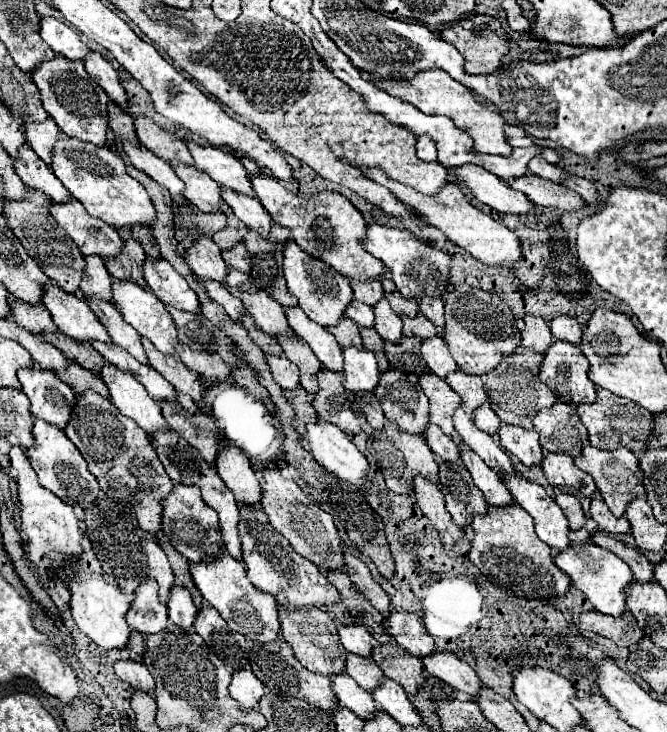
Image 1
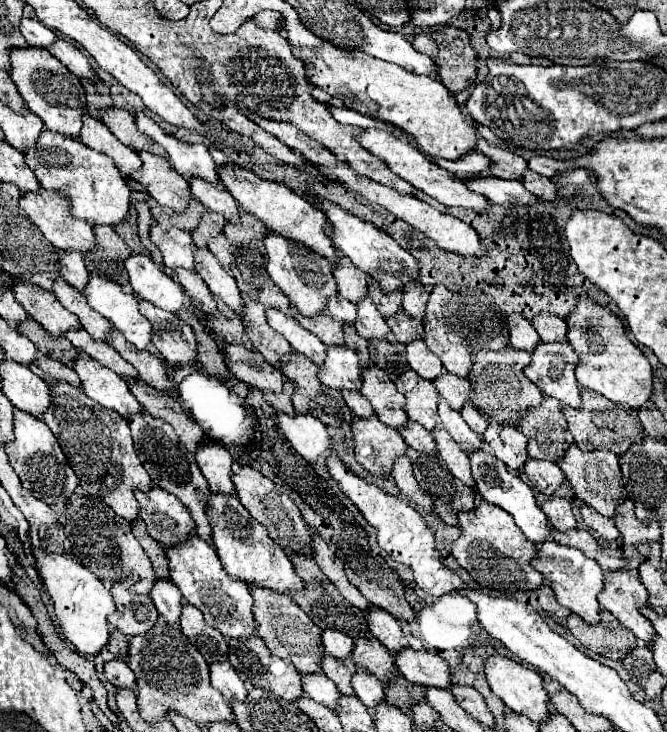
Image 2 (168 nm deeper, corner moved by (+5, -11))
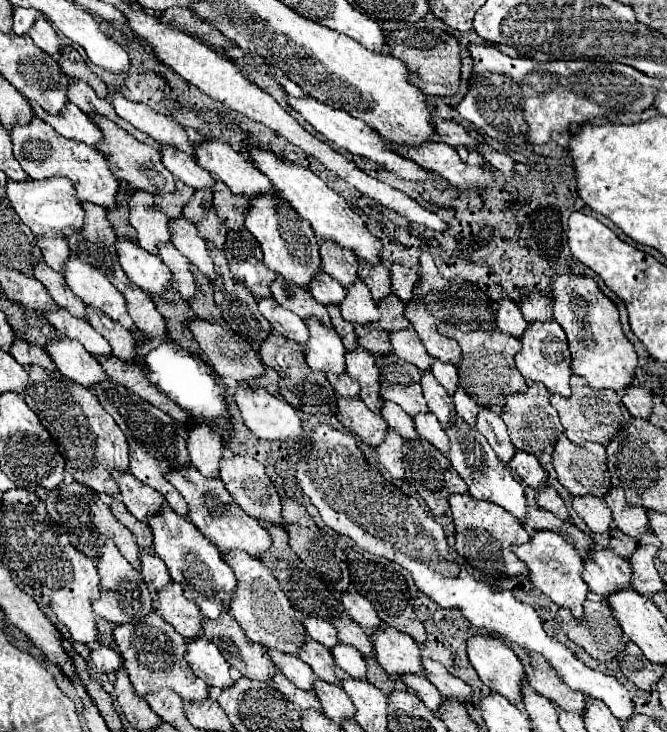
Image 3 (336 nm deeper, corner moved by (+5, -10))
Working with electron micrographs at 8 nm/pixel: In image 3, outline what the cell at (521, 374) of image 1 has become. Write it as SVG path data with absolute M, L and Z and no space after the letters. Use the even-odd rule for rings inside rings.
M455 329L453 337L462 348L462 360L458 364L460 374L460 386L474 398L478 406L484 406L488 410L502 410L506 396L526 392L526 380L518 372L514 364L514 356L518 350L522 350L522 342L518 338L512 338L502 332L462 332Z

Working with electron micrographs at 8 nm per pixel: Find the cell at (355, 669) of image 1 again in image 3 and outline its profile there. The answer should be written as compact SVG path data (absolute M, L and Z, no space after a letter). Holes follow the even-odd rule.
M308 638L298 656L314 670L314 674L316 674L320 680L330 682L330 684L336 684L336 686L342 686L340 678L336 676L334 656L332 656L332 652L330 652L326 646L322 646L322 644L314 642L312 638Z

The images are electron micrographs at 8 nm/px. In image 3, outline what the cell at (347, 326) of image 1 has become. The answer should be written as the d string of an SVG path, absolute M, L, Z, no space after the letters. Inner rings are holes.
M276 278L272 282L270 290L272 290L274 300L282 308L298 314L302 320L318 318L324 326L328 326L328 328L332 326L330 324L330 314L328 314L326 306L322 306L320 302L316 302L314 296L308 290L302 290L300 286L290 286L288 282L284 282L284 278Z

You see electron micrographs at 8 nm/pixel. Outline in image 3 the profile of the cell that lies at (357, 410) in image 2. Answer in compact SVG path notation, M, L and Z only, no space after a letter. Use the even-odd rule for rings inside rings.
M348 374L338 376L338 378L328 376L328 380L332 382L334 390L336 390L340 396L344 396L344 398L360 398L360 386L358 386L358 382L354 382L354 378L350 378Z

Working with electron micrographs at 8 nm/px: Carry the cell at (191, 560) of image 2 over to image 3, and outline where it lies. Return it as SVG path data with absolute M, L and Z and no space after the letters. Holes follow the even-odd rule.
M168 504L162 508L162 514L148 520L148 526L154 534L154 552L166 562L172 580L182 584L184 596L200 608L202 616L218 620L222 612L228 612L232 594L236 592L236 578L218 548L212 546L192 522L174 514Z

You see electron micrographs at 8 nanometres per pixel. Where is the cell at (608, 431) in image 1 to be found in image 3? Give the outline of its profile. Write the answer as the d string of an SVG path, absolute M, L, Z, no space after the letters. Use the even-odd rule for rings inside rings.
M572 376L570 386L572 386L570 398L562 398L558 394L550 396L552 406L560 414L560 422L566 430L566 436L576 446L582 446L586 442L598 442L602 446L608 446L610 440L632 420L632 414L626 410L626 406L622 404L622 400L616 392L612 392L612 390L592 390L582 376Z

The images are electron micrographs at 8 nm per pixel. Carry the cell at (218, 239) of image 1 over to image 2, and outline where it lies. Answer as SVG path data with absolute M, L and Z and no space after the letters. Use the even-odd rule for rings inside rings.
M204 211L198 227L190 233L192 239L194 239L194 245L206 247L212 237L216 237L218 233L222 233L224 225L226 225L226 219L222 219L222 215L214 213L214 211Z

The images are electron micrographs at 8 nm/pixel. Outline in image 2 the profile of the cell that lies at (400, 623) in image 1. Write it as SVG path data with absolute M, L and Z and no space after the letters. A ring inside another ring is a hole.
M370 607L368 611L364 611L364 615L366 615L366 621L368 621L370 633L380 643L384 643L390 651L398 651L398 649L408 647L406 637L402 635L400 623L388 611L378 609L378 607Z

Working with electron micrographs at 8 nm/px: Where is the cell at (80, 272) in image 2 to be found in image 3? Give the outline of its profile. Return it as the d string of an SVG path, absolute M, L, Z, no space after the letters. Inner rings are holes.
M36 236L36 242L44 254L46 264L50 264L56 272L62 272L66 266L66 260L70 258L70 248L64 238L42 238Z

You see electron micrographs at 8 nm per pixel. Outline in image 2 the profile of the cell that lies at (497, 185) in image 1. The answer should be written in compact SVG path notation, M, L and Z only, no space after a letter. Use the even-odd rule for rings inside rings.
M368 127L368 129L364 129L360 133L358 143L366 151L370 151L378 159L382 159L400 179L408 181L410 185L414 185L422 193L438 199L442 205L448 205L448 207L464 207L464 209L474 209L474 211L488 211L488 201L482 195L472 193L470 189L466 189L466 183L462 183L462 179L458 179L450 171L438 167L434 161L426 159L426 155L422 155L416 147L412 147L408 141L402 141L400 137L394 137L390 131Z

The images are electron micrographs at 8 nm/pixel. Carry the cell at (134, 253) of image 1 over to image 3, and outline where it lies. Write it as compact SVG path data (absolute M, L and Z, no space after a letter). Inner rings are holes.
M84 202L82 208L86 212L84 228L78 234L66 238L66 242L72 254L76 254L82 262L100 268L104 272L112 270L118 264L118 254L116 254L116 234L106 218L106 210L90 202Z

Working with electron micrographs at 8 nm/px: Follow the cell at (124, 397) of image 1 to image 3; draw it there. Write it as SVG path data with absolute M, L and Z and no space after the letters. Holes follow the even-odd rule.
M70 338L52 340L46 350L62 376L88 390L108 380L98 360L90 352L86 352L84 346L76 340L70 340Z

